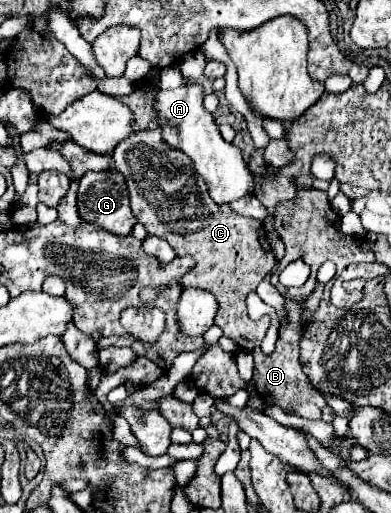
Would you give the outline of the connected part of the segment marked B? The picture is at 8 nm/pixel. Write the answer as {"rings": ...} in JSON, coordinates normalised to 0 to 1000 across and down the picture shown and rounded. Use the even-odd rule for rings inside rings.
{"rings":[[[811,550],[806,565],[770,589],[734,581],[729,585],[729,608],[734,608],[734,624],[719,628],[714,635],[714,663],[703,671],[698,690],[673,690],[668,682],[647,682],[647,698],[652,698],[652,717],[647,717],[647,741],[652,741],[652,764],[673,776],[673,784],[683,791],[714,791],[724,795],[734,807],[760,807],[770,815],[785,819],[816,819],[821,815],[821,799],[836,791],[831,772],[801,756],[801,749],[790,749],[790,737],[775,725],[770,702],[765,702],[765,663],[780,647],[780,635],[790,628],[790,620],[806,616],[816,589],[826,577],[826,554]]]}

